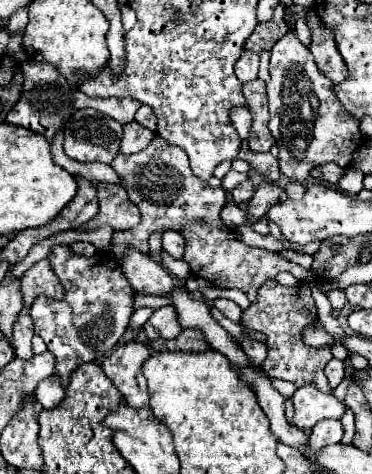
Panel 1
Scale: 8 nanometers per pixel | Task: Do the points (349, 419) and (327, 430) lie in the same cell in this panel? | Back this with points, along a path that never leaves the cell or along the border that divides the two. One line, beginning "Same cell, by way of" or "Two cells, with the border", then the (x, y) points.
Two cells, with the border (340, 419), (340, 421), (342, 422), (342, 427), (344, 428), (344, 436), (342, 439), (342, 443)

